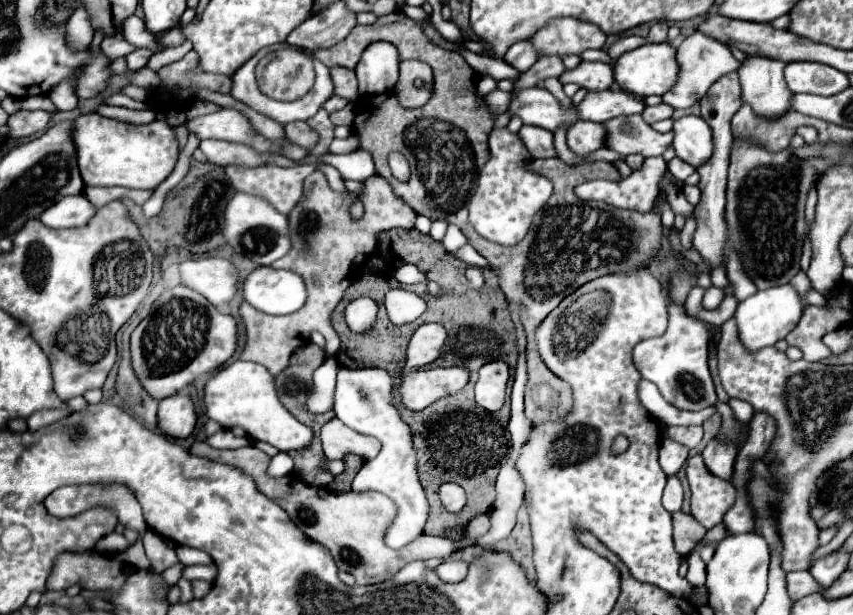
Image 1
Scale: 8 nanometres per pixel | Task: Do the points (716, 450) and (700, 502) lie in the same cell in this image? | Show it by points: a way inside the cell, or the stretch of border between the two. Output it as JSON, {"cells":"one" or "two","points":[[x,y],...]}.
{"cells":"two","points":[[702,452],[703,461],[707,466],[708,472],[712,473],[712,476],[720,477],[720,480],[731,480]]}

